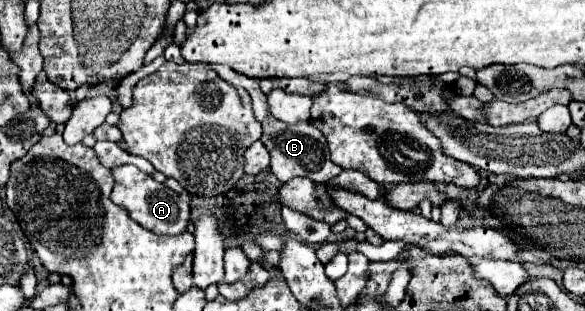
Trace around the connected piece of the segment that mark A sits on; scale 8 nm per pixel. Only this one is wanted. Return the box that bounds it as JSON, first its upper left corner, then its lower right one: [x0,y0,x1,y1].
[110,165,190,235]

